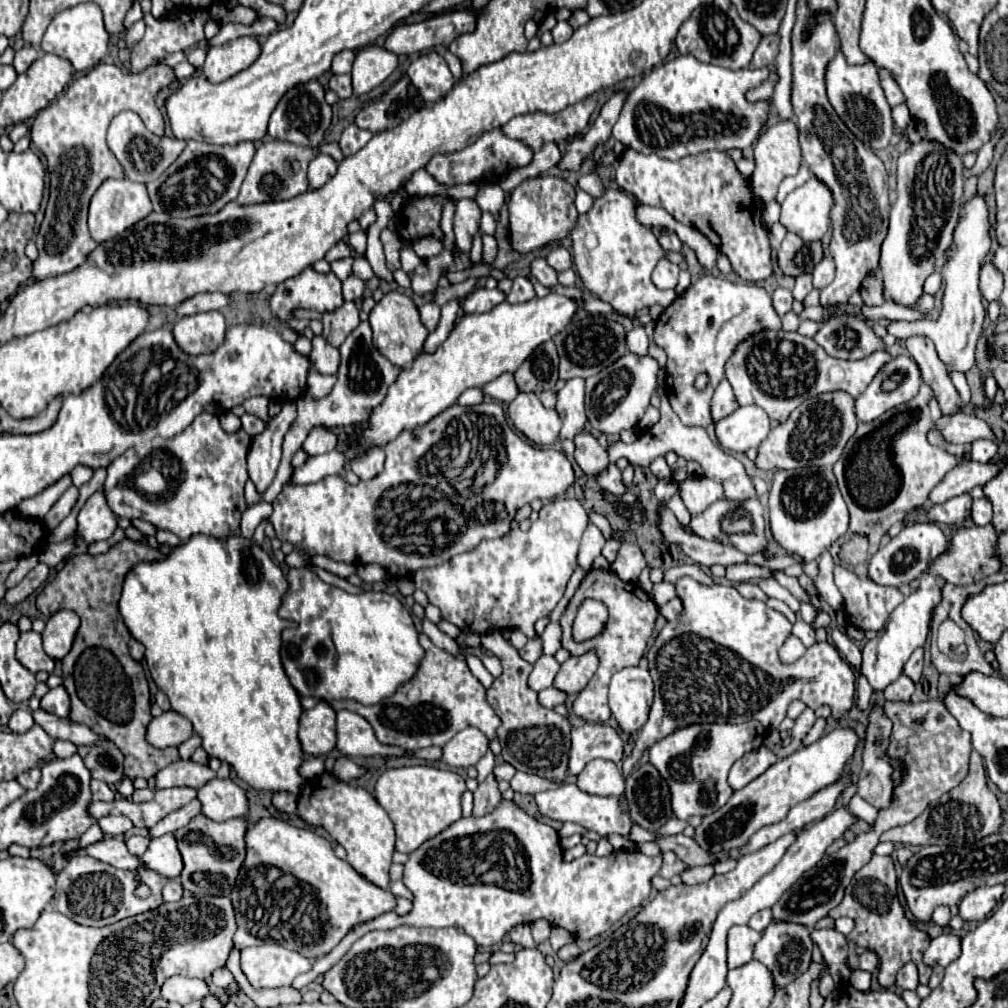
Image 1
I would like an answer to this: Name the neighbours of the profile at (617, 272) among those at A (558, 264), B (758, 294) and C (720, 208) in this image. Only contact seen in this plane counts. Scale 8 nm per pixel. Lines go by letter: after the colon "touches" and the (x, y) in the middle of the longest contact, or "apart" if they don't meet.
A: touches (571, 258)
B: touches (672, 301)
C: touches (625, 191)

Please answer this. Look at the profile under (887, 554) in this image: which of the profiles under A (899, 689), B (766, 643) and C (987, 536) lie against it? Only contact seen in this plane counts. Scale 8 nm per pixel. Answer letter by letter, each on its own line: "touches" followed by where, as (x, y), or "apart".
A: apart
B: apart
C: touches (939, 556)

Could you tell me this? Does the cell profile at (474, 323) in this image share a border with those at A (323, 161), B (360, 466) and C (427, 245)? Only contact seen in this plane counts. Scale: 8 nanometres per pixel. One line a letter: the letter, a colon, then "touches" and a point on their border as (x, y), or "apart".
A: apart
B: touches (369, 447)
C: apart

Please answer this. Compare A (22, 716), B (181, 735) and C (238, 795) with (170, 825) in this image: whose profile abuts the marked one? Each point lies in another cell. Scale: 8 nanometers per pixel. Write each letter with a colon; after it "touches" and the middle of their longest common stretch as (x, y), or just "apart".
A: apart
B: apart
C: touches (200, 803)

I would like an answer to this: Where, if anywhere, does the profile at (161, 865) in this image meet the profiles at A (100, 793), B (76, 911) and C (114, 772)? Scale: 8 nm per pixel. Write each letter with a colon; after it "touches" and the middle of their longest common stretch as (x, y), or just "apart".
A: apart
B: touches (153, 870)
C: apart

